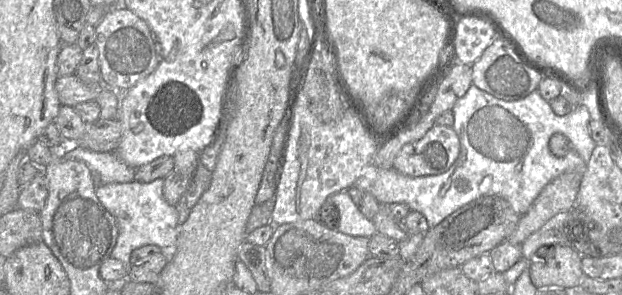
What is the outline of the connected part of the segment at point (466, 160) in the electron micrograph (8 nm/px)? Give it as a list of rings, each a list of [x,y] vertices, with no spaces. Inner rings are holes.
[[[471,85],[465,95],[454,105],[453,129],[457,133],[461,149],[457,160],[444,173],[439,175],[410,177],[393,169],[369,166],[358,179],[355,186],[371,193],[380,204],[404,203],[411,211],[421,213],[433,228],[462,206],[481,197],[499,196],[509,202],[513,211],[524,215],[542,189],[553,179],[566,172],[585,172],[586,165],[597,143],[589,132],[590,114],[585,106],[576,106],[565,115],[556,115],[549,102],[542,98],[537,90],[516,101],[498,99],[475,85]],[[555,133],[565,135],[570,142],[570,150],[563,157],[556,157],[549,149],[549,140]]]

